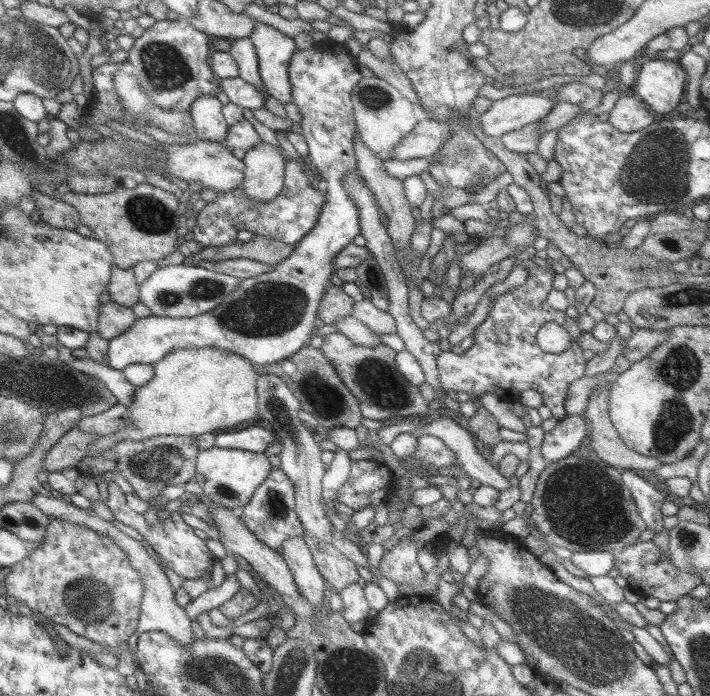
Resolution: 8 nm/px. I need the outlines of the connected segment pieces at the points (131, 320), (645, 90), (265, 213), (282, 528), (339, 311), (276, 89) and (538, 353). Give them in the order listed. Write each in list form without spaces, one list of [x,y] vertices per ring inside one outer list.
[[[104,299],[99,310],[95,331],[100,333],[102,338],[110,340],[128,330],[136,322],[136,319],[131,307]]]
[[[648,60],[637,70],[633,94],[656,114],[672,116],[685,94],[686,72],[673,60]]]
[[[286,156],[285,179],[282,193],[270,201],[270,203],[252,203],[252,199],[244,197],[241,187],[224,193],[218,193],[214,201],[207,203],[197,216],[196,226],[191,236],[203,248],[215,246],[228,246],[237,240],[239,230],[248,230],[254,235],[263,236],[273,241],[280,241],[288,245],[296,245],[297,242],[312,230],[318,220],[321,209],[324,207],[324,187],[312,187],[310,179],[302,165]]]
[[[272,468],[268,478],[254,491],[248,504],[241,508],[240,517],[256,538],[276,553],[280,553],[280,547],[286,539],[304,536],[302,524],[295,511],[295,504],[295,489],[292,482],[280,469]]]
[[[331,282],[328,283],[317,308],[319,324],[333,325],[337,318],[351,315],[354,305],[355,301],[353,298],[350,298],[341,287],[333,285]]]
[[[256,21],[248,41],[254,44],[259,75],[267,93],[271,98],[276,98],[283,107],[289,105],[291,84],[288,66],[297,52],[295,40],[277,28]]]
[[[536,266],[529,270],[528,280],[518,288],[499,294],[491,302],[487,319],[473,330],[474,345],[458,355],[442,351],[436,357],[442,390],[466,392],[470,396],[482,397],[496,394],[500,399],[508,394],[520,395],[524,390],[536,390],[543,402],[543,411],[558,420],[567,416],[564,399],[570,384],[584,376],[586,360],[582,348],[573,344],[560,354],[544,352],[536,342],[538,329],[547,322],[555,322],[565,328],[574,342],[582,336],[578,321],[564,311],[556,310],[546,303],[546,296],[552,290],[555,276],[552,269]]]

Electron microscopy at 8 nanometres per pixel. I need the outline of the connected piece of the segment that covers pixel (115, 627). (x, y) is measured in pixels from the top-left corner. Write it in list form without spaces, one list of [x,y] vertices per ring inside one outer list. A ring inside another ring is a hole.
[[[50,518],[40,547],[36,547],[24,560],[10,567],[5,579],[5,591],[33,612],[40,612],[44,618],[104,646],[106,652],[113,652],[117,646],[132,641],[137,635],[136,627],[143,597],[143,582],[127,556],[108,537],[102,537],[86,527],[70,525],[65,520]]]

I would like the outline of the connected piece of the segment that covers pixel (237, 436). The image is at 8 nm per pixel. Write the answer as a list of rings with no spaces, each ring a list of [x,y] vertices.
[[[252,426],[240,432],[228,432],[220,434],[216,438],[214,446],[223,449],[254,451],[255,453],[266,454],[266,448],[276,442],[276,436],[260,426]]]

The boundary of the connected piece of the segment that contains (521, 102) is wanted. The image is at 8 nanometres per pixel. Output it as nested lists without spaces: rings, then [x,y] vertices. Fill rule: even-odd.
[[[558,92],[556,93],[556,97],[524,93],[520,95],[510,95],[506,98],[492,101],[488,110],[484,111],[484,114],[478,114],[478,118],[482,130],[488,133],[488,136],[501,137],[508,131],[520,130],[522,126],[528,126],[533,122],[539,122],[539,120],[542,120],[558,102]]]

